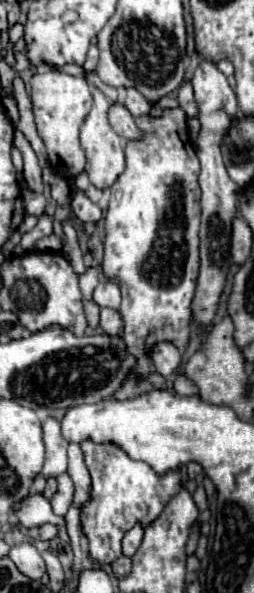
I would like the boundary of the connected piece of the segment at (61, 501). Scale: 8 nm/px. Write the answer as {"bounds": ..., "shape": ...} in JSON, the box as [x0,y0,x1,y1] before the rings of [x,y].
{"bounds":[50,474,74,516],"shape":[[[60,474],[56,480],[58,480],[58,490],[56,490],[56,494],[52,496],[50,504],[52,504],[52,508],[54,508],[54,512],[56,512],[58,516],[66,516],[66,512],[68,512],[68,508],[70,508],[70,504],[72,504],[74,486],[72,486],[72,480],[70,480],[68,474]]]}

